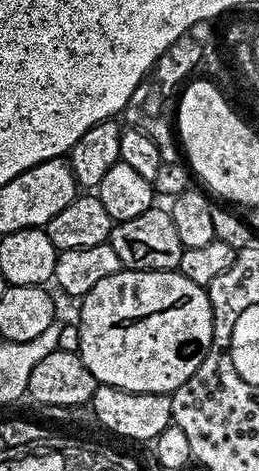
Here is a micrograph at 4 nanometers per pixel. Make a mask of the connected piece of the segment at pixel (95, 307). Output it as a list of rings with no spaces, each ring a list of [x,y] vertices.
[[[124,267],[118,273],[109,275],[109,279],[101,279],[101,283],[97,283],[97,287],[93,287],[93,291],[89,291],[81,298],[80,305],[83,306],[80,307],[79,318],[77,318],[81,335],[81,347],[78,354],[85,363],[85,367],[89,367],[89,371],[95,376],[96,382],[101,385],[112,385],[134,393],[166,393],[170,395],[175,392],[177,387],[181,387],[181,383],[185,383],[191,378],[197,371],[197,367],[201,367],[213,339],[211,301],[207,297],[206,288],[197,283],[189,283],[189,279],[185,279],[185,275],[181,275],[178,271],[162,273],[161,271],[141,271]]]

